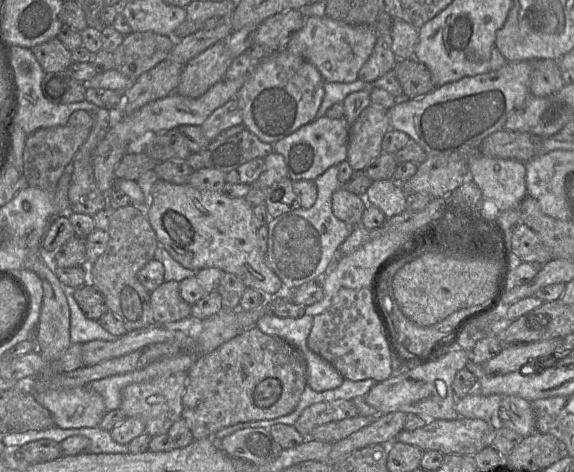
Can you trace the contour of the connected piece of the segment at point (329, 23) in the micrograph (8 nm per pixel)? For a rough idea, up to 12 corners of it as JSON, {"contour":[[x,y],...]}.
{"contour":[[327,16],[307,18],[285,50],[324,81],[350,83],[375,32]]}

